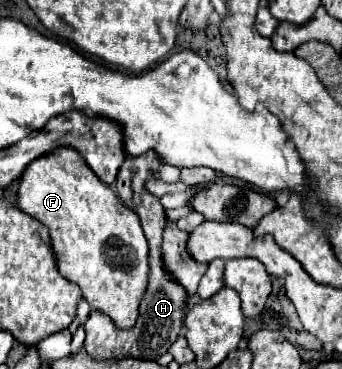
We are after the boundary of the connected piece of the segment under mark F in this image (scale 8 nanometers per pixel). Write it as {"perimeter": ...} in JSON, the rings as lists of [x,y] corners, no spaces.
{"perimeter":[[[56,147],[52,153],[30,163],[20,177],[18,207],[50,229],[52,249],[60,273],[80,285],[82,295],[88,299],[92,309],[106,313],[122,329],[132,327],[136,323],[138,305],[148,283],[148,243],[138,215],[122,205],[116,191],[100,181],[96,173],[92,173],[80,153],[72,147]]]}

